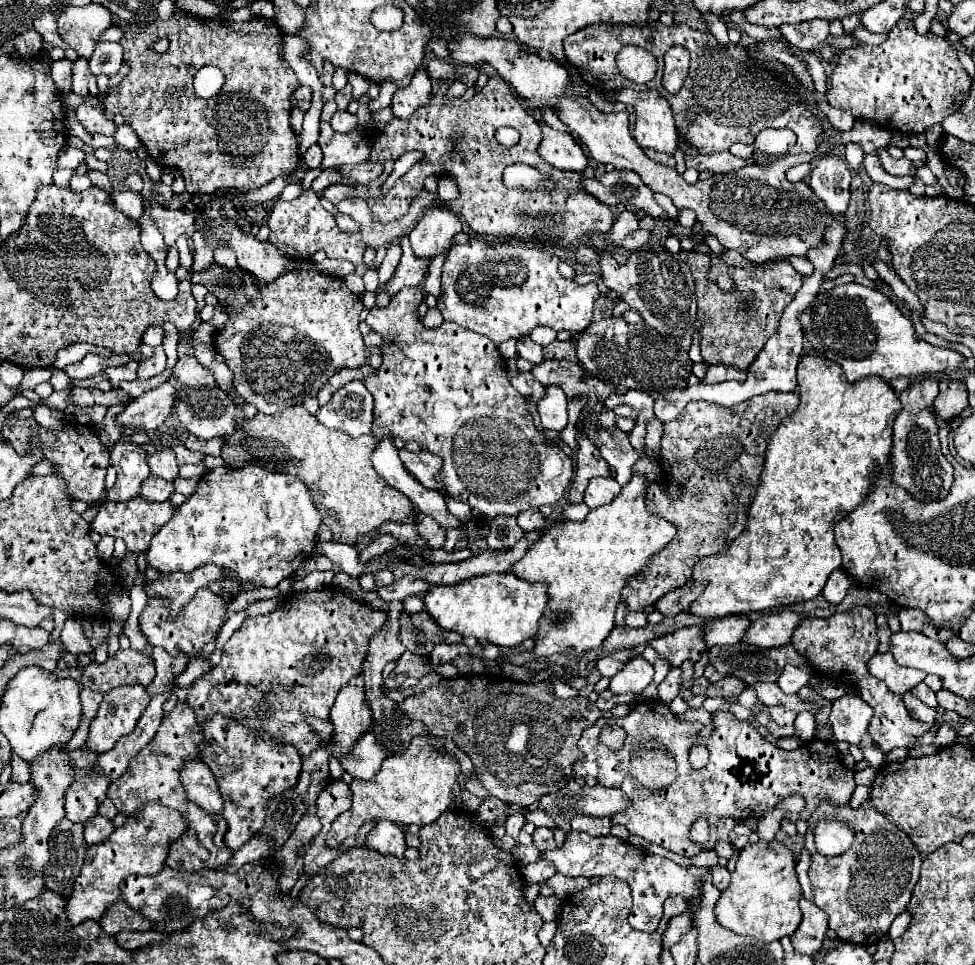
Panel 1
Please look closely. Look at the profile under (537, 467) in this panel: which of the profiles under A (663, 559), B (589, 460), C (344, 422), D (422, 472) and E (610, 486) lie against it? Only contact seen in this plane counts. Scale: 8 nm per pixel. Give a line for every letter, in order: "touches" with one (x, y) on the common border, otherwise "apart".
A: apart
B: touches (570, 481)
C: touches (372, 405)
D: touches (438, 470)
E: apart

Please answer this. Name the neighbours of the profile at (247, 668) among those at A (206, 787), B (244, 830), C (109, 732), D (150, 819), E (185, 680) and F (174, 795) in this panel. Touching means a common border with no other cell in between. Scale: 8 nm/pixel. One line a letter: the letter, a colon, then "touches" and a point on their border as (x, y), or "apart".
A: apart
B: touches (252, 732)
C: apart
D: apart
E: touches (201, 676)
F: touches (194, 713)

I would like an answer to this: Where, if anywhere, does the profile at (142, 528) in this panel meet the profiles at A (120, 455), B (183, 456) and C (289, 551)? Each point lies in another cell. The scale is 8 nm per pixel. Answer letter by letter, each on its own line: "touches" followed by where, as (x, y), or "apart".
A: touches (125, 501)
B: apart
C: touches (159, 529)

